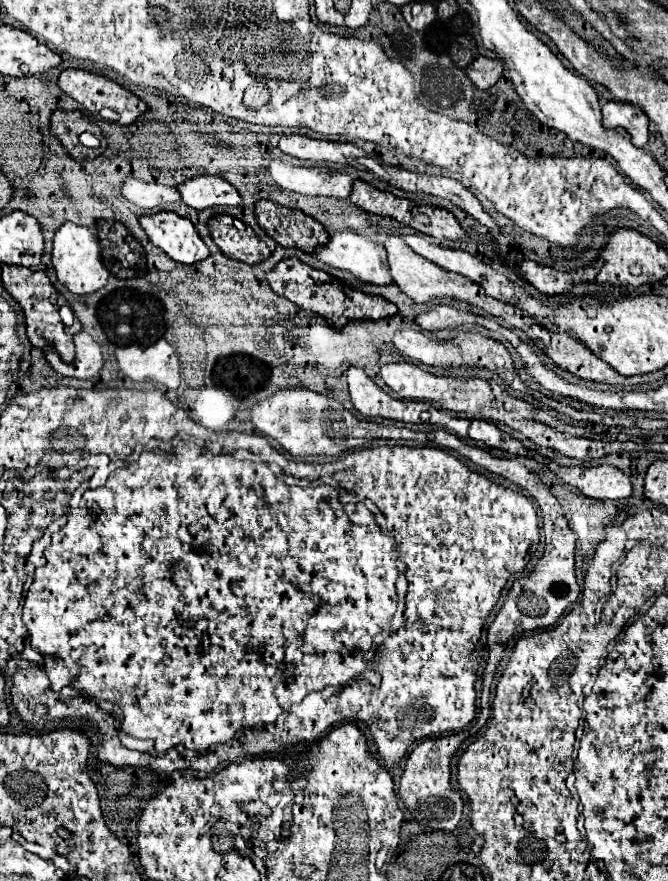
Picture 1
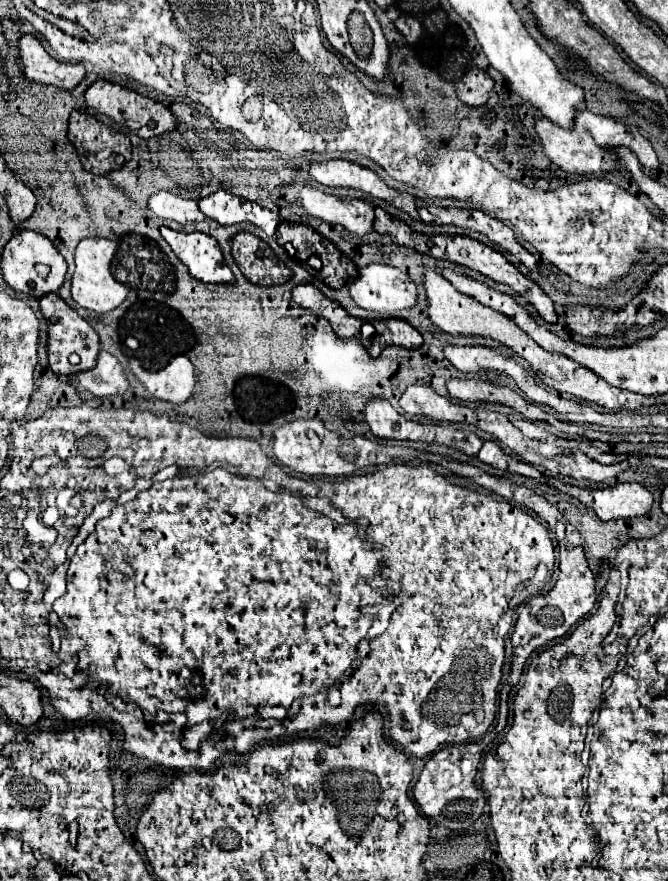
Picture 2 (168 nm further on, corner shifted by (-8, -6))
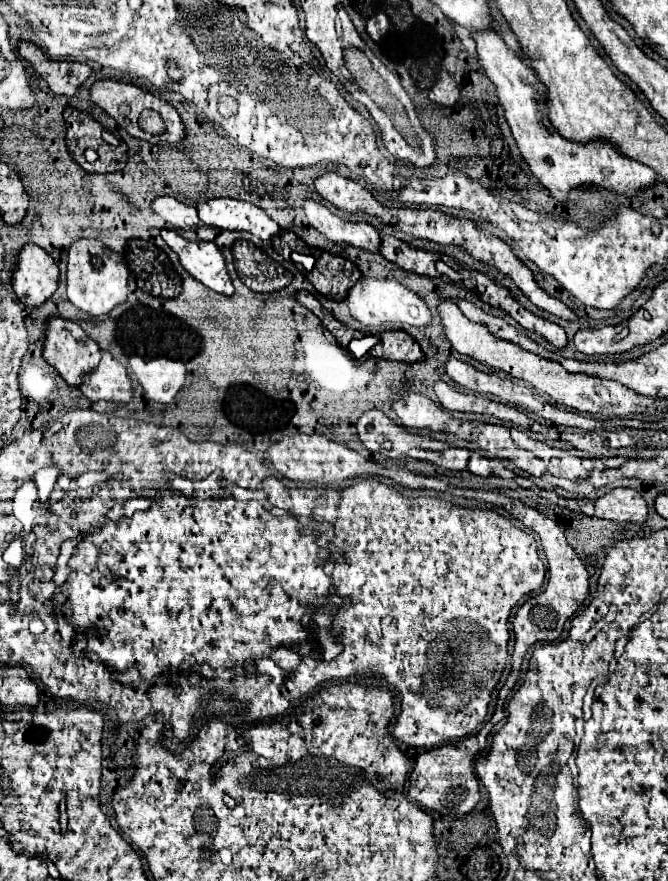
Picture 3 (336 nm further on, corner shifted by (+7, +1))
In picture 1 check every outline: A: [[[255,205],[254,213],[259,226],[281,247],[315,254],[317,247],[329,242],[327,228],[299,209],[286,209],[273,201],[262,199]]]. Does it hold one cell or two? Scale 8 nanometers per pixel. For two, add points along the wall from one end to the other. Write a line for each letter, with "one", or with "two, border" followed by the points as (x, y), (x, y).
A: one

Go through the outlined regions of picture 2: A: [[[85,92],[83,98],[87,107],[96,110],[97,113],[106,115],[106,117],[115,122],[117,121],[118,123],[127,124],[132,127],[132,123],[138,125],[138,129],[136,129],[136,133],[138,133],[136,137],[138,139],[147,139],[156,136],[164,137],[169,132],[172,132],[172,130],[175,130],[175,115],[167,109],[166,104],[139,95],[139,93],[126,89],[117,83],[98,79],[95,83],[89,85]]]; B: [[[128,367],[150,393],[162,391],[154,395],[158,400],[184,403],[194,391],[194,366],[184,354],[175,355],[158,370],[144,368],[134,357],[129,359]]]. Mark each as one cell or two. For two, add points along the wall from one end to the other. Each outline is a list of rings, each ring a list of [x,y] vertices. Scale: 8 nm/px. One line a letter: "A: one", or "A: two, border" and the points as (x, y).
A: one
B: one

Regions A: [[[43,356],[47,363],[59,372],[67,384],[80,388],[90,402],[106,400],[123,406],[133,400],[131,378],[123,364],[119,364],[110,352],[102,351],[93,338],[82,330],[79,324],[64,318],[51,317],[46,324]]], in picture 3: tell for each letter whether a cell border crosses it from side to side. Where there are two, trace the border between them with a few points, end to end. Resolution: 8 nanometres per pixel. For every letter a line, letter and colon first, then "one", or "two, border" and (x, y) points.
A: two, border (102, 351), (96, 367), (85, 378), (80, 387)

